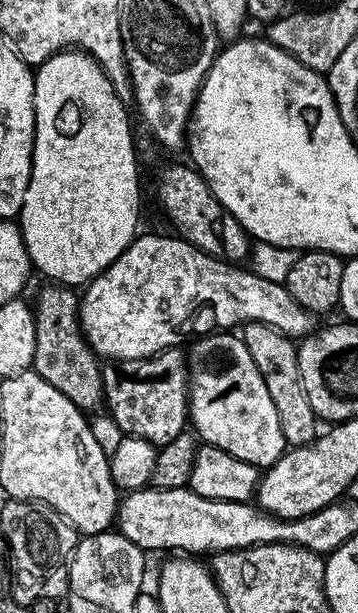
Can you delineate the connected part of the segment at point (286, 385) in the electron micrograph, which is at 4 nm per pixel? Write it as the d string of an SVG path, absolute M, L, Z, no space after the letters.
M263 322L245 323L241 327L240 337L248 352L252 352L252 360L256 360L260 376L264 376L264 385L268 388L268 396L272 396L276 417L280 420L280 432L284 432L287 447L310 445L320 433L320 419L308 400L308 392L304 392L304 383L300 380L295 339L284 336L276 328Z

